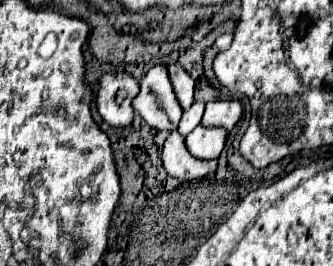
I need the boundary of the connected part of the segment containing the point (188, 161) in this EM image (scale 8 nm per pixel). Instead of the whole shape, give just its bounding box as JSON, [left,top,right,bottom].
[162,130,218,180]

